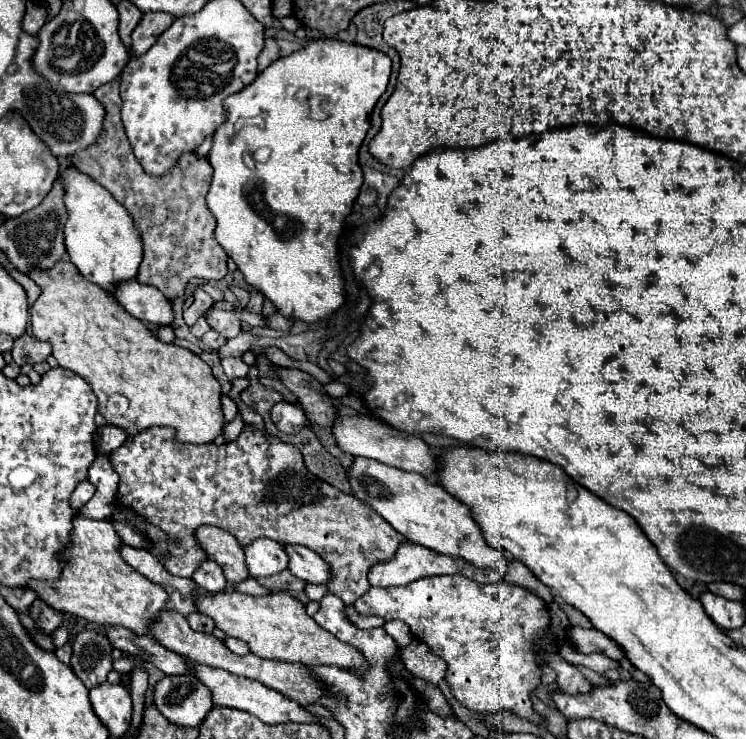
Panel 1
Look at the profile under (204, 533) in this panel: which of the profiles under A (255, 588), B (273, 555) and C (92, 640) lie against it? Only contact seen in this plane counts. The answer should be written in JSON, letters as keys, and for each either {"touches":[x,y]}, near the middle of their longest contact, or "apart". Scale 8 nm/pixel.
{"A":{"touches":[241,581]},"B":{"touches":[245,562]},"C":"apart"}

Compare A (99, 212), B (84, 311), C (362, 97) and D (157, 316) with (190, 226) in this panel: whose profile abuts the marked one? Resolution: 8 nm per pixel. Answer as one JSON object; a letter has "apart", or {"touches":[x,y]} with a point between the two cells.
{"A":{"touches":[121,204]},"B":"apart","C":{"touches":[211,210]},"D":{"touches":[154,286]}}

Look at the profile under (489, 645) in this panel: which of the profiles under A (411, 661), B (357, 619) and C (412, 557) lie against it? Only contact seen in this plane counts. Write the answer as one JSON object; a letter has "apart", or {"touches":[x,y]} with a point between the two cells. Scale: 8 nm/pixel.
{"A":{"touches":[434,653]},"B":{"touches":[368,614]},"C":{"touches":[437,575]}}

